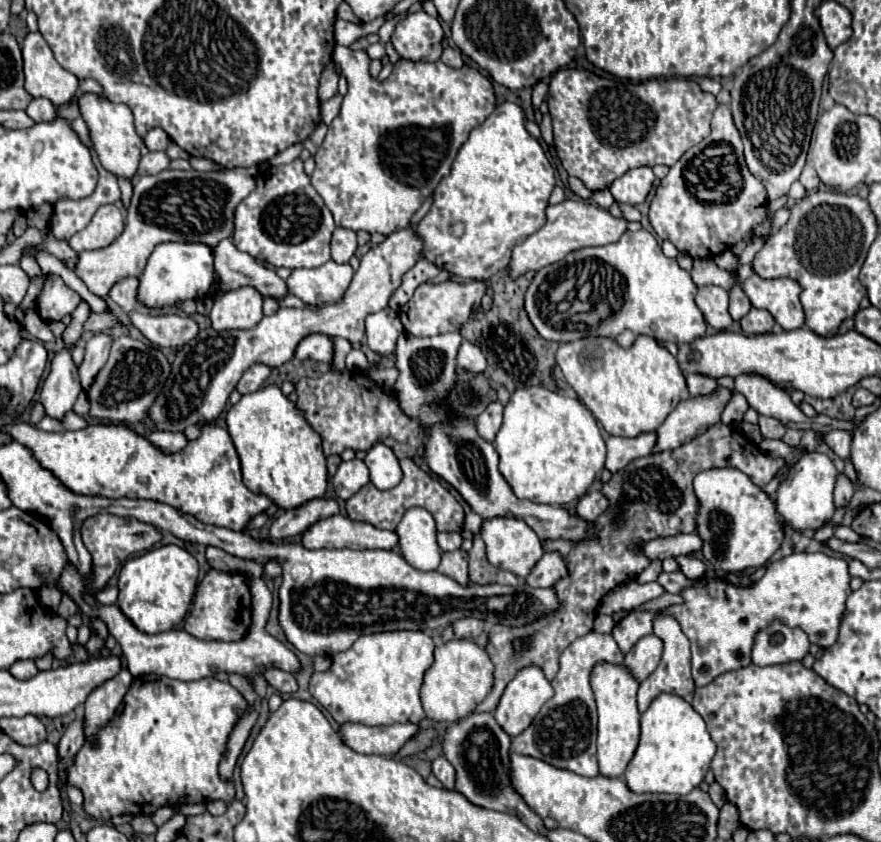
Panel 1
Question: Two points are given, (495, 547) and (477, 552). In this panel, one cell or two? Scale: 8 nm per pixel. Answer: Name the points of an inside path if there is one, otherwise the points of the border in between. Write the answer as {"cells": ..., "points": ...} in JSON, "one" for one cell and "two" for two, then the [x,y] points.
{"cells":"two","points":[[479,537],[485,543],[486,555],[492,565],[501,567],[506,571],[511,571],[522,579]]}

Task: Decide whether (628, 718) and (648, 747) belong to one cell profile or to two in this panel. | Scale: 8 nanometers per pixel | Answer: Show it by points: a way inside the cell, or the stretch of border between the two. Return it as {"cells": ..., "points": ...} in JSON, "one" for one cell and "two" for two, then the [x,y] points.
{"cells":"two","points":[[624,779],[624,773],[638,748],[641,714]]}

